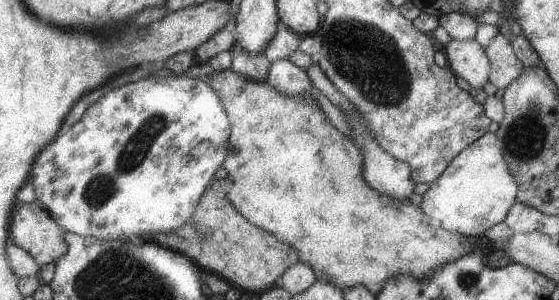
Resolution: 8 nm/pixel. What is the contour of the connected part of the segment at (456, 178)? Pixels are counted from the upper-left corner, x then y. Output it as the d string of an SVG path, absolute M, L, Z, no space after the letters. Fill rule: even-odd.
M495 133L481 136L449 163L438 180L423 194L420 208L429 220L449 232L463 236L484 237L488 228L503 223L511 206L515 206L518 184L503 158L502 142Z

